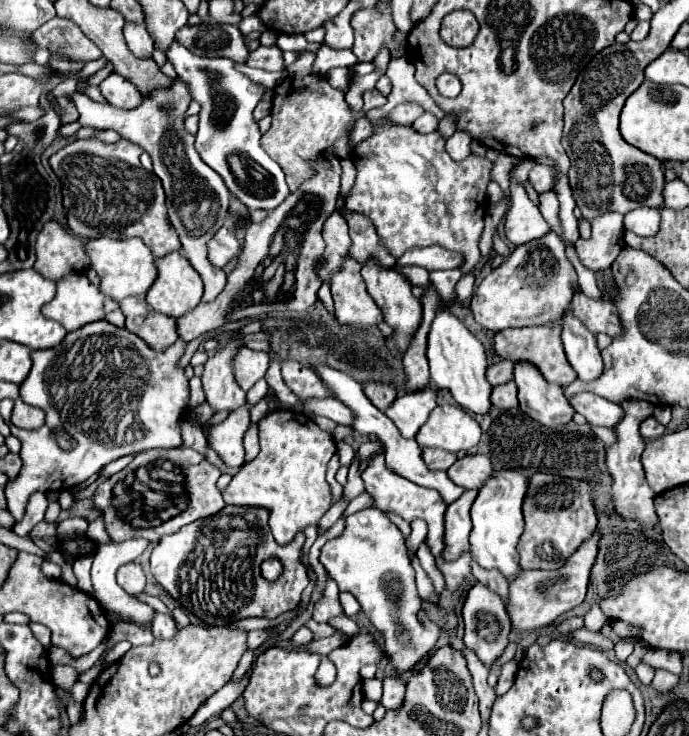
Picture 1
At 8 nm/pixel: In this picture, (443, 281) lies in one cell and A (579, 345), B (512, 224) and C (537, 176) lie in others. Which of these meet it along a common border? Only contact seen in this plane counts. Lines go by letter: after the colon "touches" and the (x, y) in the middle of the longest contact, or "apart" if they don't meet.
A: apart
B: apart
C: apart

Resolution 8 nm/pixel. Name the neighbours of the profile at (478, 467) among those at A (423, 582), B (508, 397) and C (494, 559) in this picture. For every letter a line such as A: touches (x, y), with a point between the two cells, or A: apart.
A: apart
B: apart
C: touches (487, 480)

